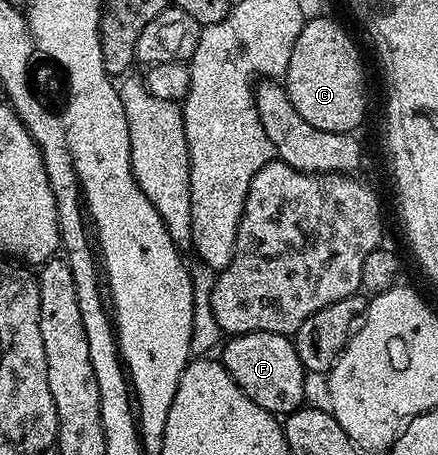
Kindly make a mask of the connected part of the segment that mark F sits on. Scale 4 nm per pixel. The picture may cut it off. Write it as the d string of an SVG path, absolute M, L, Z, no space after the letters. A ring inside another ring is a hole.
M251 332L230 337L226 342L223 346L225 351L219 354L219 360L227 368L235 384L243 388L243 392L252 402L259 404L259 408L271 412L274 416L288 416L301 409L306 401L307 371L296 345L286 335Z

